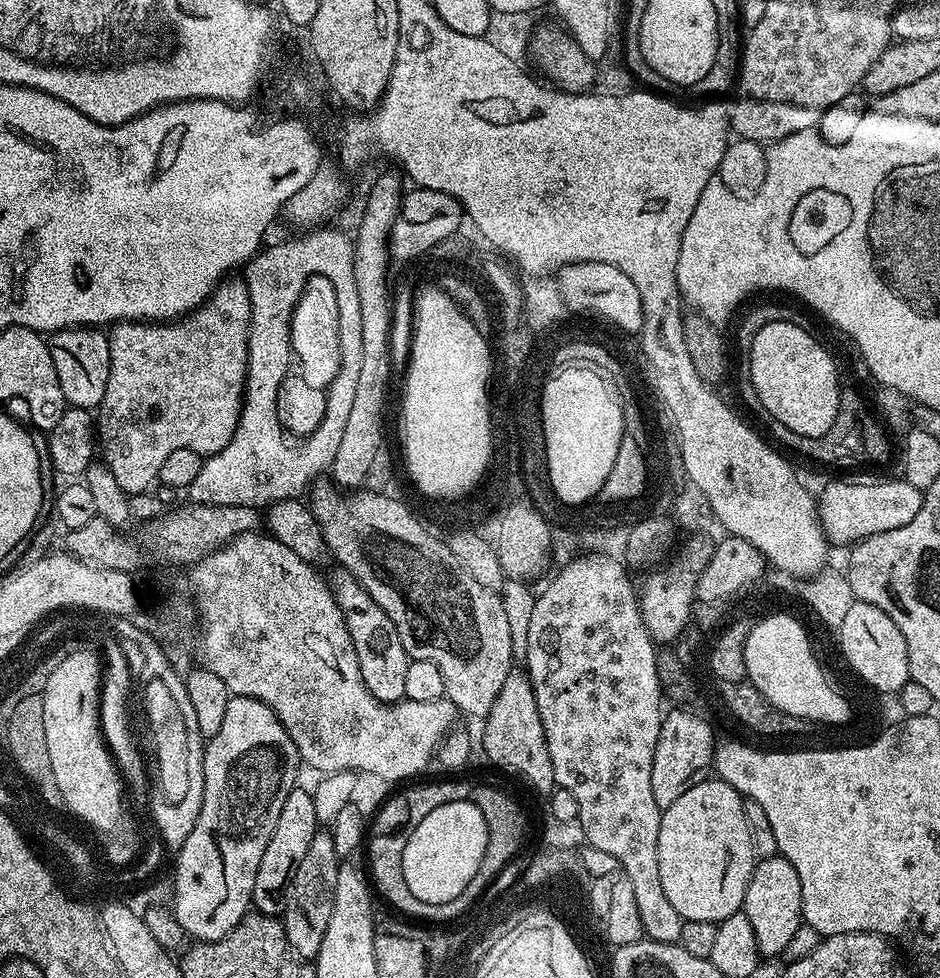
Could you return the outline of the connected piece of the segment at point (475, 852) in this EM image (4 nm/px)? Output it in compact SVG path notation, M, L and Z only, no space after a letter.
M467 798L445 799L438 810L422 816L418 830L414 830L414 834L410 834L410 842L406 842L406 854L402 854L400 861L410 894L427 904L445 904L450 902L450 898L458 898L458 894L466 890L466 882L470 882L470 878L480 871L488 844L488 827L486 818L482 818L482 810L478 810L478 806L474 806Z

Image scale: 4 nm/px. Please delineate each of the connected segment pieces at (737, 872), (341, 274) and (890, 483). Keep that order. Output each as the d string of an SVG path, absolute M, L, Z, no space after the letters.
M706 778L686 794L674 798L668 808L660 814L658 826L658 874L662 878L662 891L668 901L678 910L686 922L710 922L717 925L730 918L730 914L741 911L746 898L746 886L758 859L750 826L746 822L745 797L734 786L719 778Z
M320 226L315 230L296 234L293 240L285 244L276 244L273 248L265 247L259 253L260 268L245 267L242 279L245 284L257 280L258 286L248 286L250 294L250 334L248 335L248 377L244 383L244 405L238 418L238 426L234 438L222 450L205 459L200 478L198 496L201 504L217 504L218 506L250 506L259 509L261 506L277 504L280 500L294 500L303 497L311 489L317 478L323 477L334 462L334 454L338 454L338 446L342 442L342 430L346 430L346 421L350 415L350 406L354 402L354 389L358 386L358 366L354 364L338 364L337 376L327 389L325 417L318 422L304 422L304 414L296 414L296 394L280 394L279 386L286 374L288 364L293 355L290 346L290 308L296 300L302 280L334 280L336 292L344 310L360 308L358 302L358 285L354 282L354 262L356 250L351 235L339 232L336 228Z
M902 478L896 480L872 480L869 484L863 484L860 480L832 480L824 488L824 493L819 493L818 507L820 509L820 525L824 528L824 535L833 545L855 545L858 540L865 540L868 536L882 534L886 530L898 530L898 526L906 526L924 501L924 493L919 488L910 486Z

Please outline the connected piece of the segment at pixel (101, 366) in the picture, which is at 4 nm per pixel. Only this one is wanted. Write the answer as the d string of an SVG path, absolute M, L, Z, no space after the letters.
M96 326L64 328L61 332L51 333L47 341L50 358L54 362L54 374L58 374L58 386L62 386L65 405L99 409L106 394L106 382L110 382L110 342L107 335Z

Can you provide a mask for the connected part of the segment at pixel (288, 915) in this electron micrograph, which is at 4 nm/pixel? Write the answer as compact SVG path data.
M317 830L298 870L294 870L282 923L293 953L305 962L315 961L318 950L322 950L322 938L326 938L326 926L330 926L330 914L334 914L334 890L338 886L341 863L342 858L334 850L331 831Z

